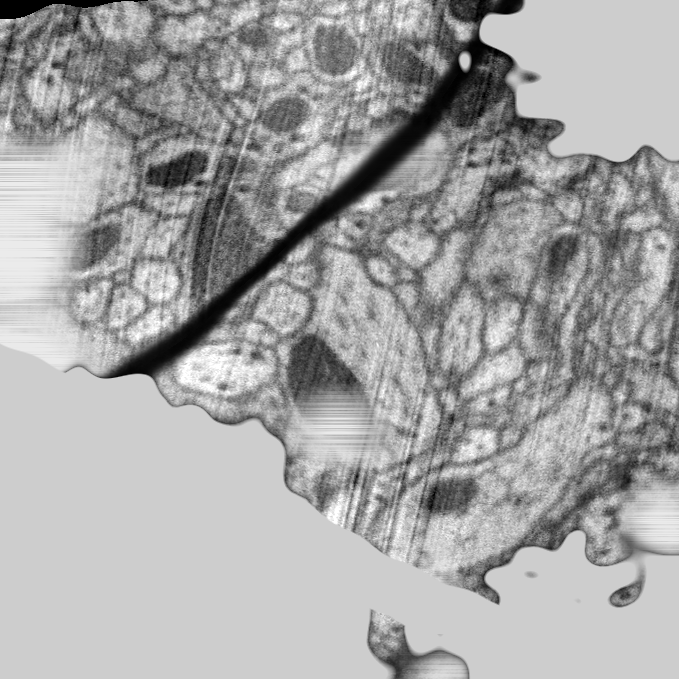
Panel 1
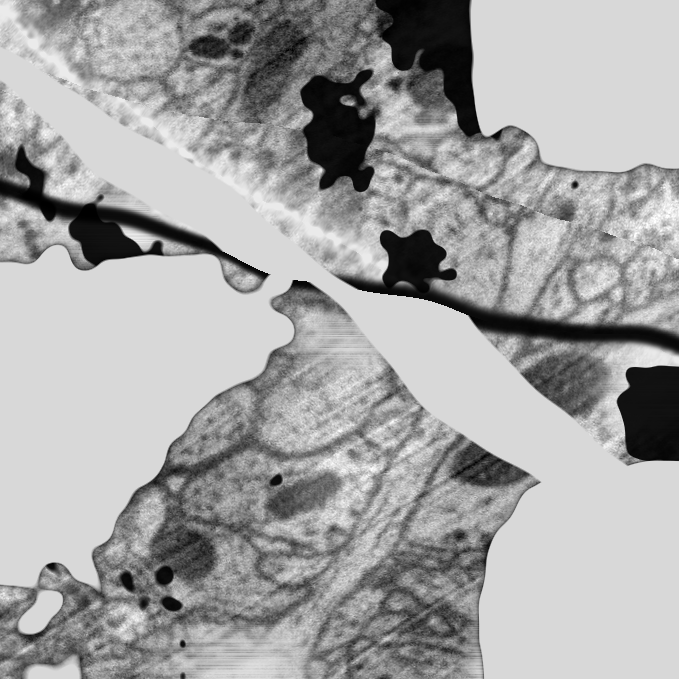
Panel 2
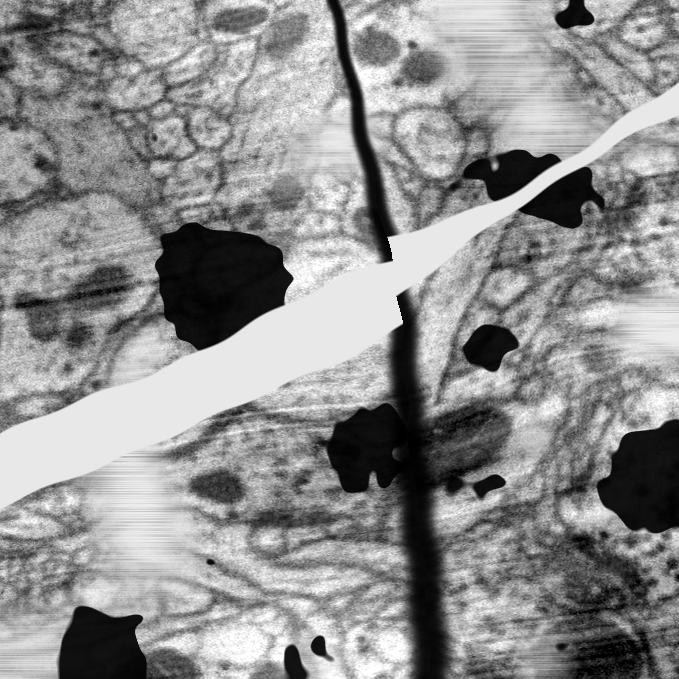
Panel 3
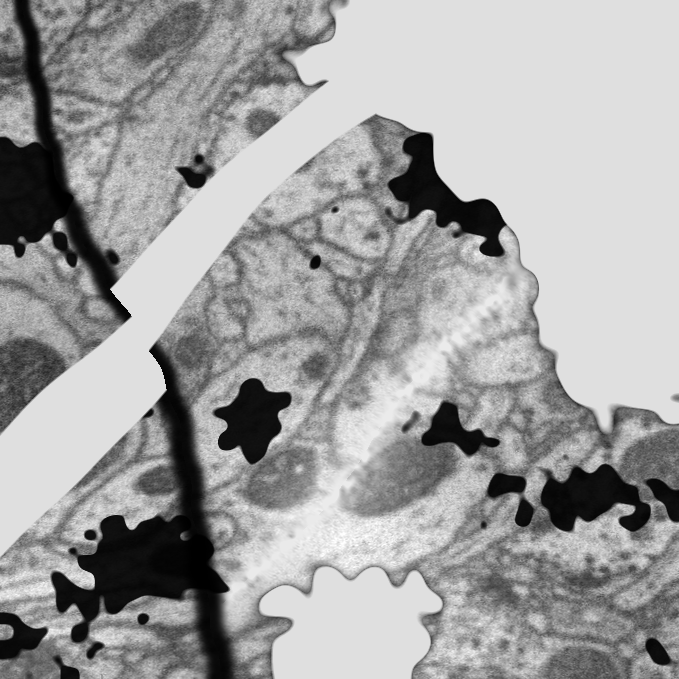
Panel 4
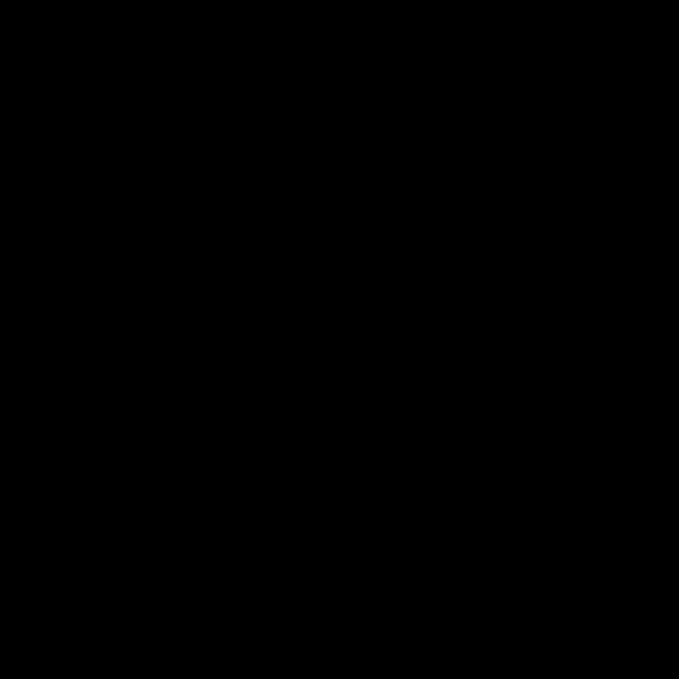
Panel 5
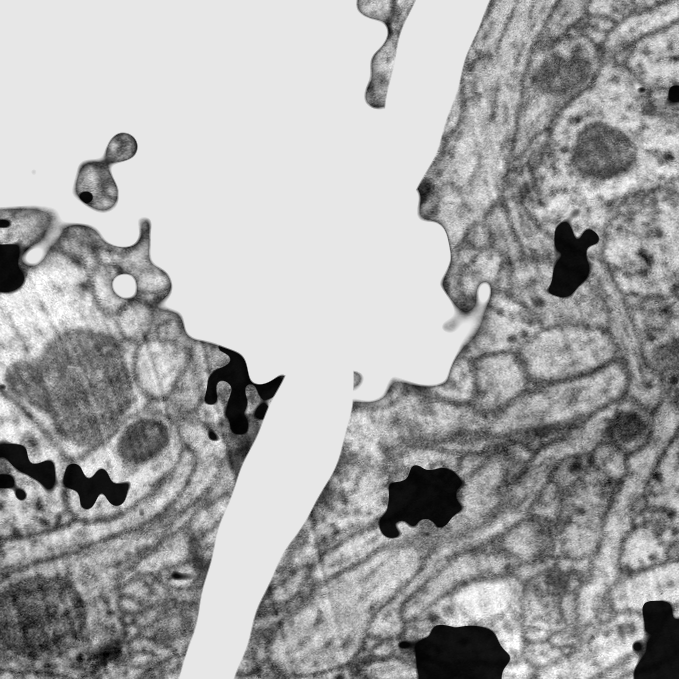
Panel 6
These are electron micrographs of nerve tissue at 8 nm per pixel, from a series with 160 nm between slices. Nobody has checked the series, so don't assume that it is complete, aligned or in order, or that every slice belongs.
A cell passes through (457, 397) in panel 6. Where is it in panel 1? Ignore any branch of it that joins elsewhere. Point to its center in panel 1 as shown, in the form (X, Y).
(476, 444)

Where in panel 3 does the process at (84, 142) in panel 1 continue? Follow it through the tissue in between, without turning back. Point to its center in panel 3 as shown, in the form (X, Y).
(160, 25)

